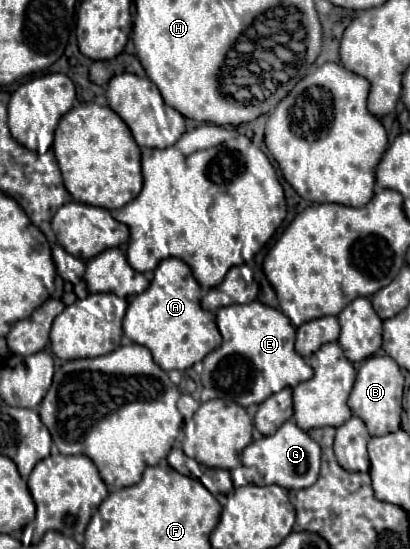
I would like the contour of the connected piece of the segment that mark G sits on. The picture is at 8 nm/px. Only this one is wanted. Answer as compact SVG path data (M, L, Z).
M287 420L273 436L253 440L241 454L241 464L257 470L257 474L253 476L253 484L257 486L277 484L287 490L299 490L315 484L319 476L319 462L321 462L319 444L293 420Z

